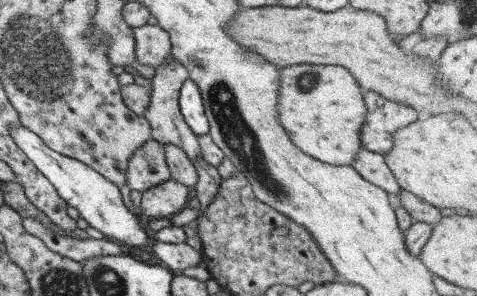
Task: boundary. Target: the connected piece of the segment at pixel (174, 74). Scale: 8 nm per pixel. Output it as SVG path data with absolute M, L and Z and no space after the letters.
M170 56L167 63L159 65L155 70L154 76L150 79L150 96L147 102L147 109L142 117L149 122L151 138L163 145L173 145L181 149L186 157L193 163L200 157L200 148L197 137L187 128L186 123L181 118L178 105L179 88L181 84L189 77L189 73L175 57Z

